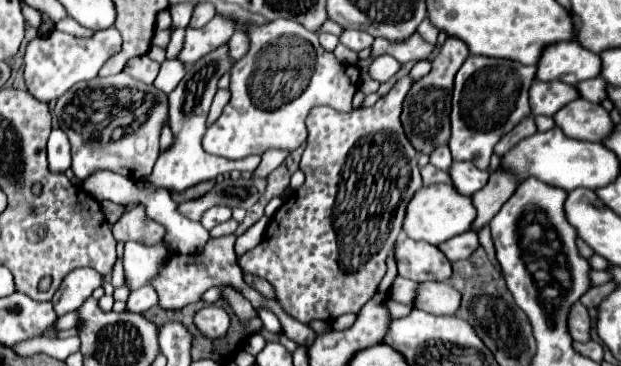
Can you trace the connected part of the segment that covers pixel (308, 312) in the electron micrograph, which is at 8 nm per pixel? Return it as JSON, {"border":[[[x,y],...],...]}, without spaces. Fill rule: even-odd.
{"border":[[[401,76],[395,86],[385,94],[381,96],[369,110],[351,110],[351,112],[337,112],[333,108],[327,108],[327,106],[317,106],[311,110],[311,114],[307,116],[307,130],[309,130],[309,138],[307,138],[307,146],[305,146],[305,152],[303,152],[303,158],[301,158],[301,170],[305,172],[305,184],[295,190],[287,200],[285,204],[273,214],[273,218],[269,220],[269,226],[267,226],[267,234],[265,234],[265,240],[255,246],[253,250],[249,250],[247,254],[241,256],[239,260],[239,266],[243,272],[251,272],[255,276],[261,276],[265,278],[273,290],[275,290],[275,300],[281,304],[281,308],[291,316],[295,318],[297,322],[301,324],[309,324],[313,320],[327,320],[327,322],[333,322],[335,318],[339,318],[341,314],[347,314],[347,312],[353,312],[357,314],[361,310],[361,306],[373,296],[373,292],[377,290],[379,282],[383,280],[385,276],[385,260],[389,256],[389,252],[393,250],[395,242],[397,242],[397,236],[399,232],[403,230],[403,218],[405,218],[405,206],[409,204],[409,198],[413,198],[413,194],[423,186],[421,184],[421,174],[419,174],[419,166],[417,166],[417,152],[415,148],[409,144],[403,128],[401,128],[401,122],[399,122],[399,114],[401,114],[401,104],[403,104],[403,98],[405,94],[409,92],[411,88],[411,76]]]}

